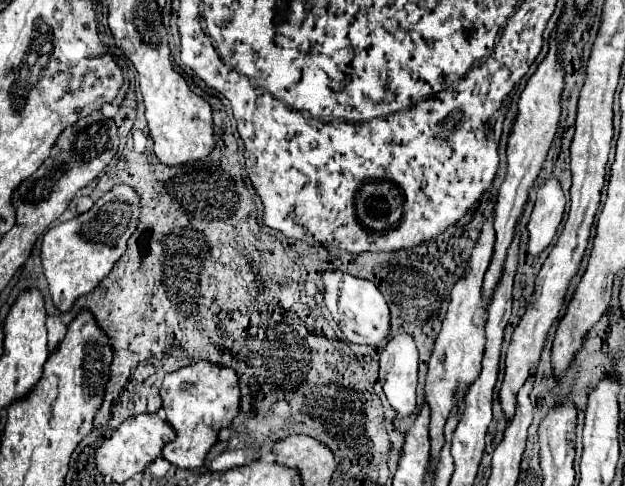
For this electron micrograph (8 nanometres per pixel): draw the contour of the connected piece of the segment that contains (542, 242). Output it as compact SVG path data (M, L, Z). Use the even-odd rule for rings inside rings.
M557 179L545 181L545 185L539 187L535 207L529 219L529 255L539 257L555 239L557 227L563 219L565 211L565 197L561 191L561 185Z

